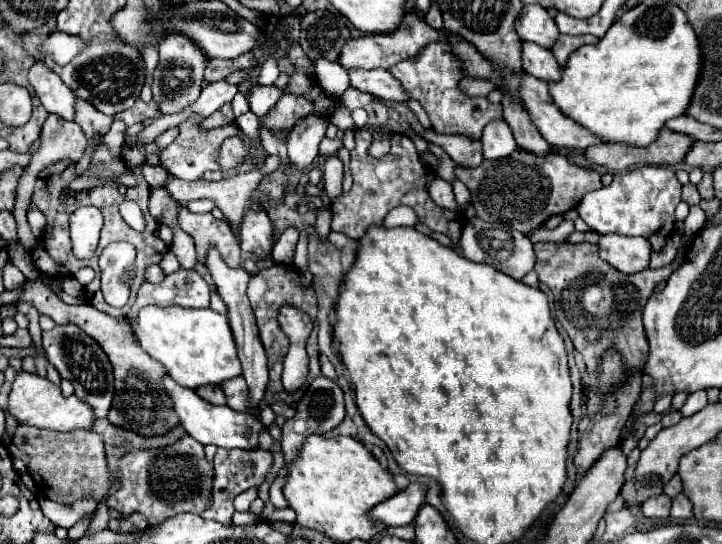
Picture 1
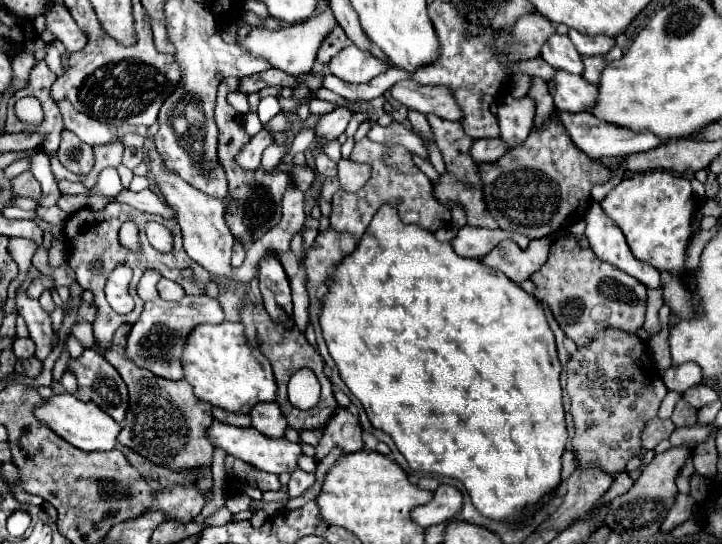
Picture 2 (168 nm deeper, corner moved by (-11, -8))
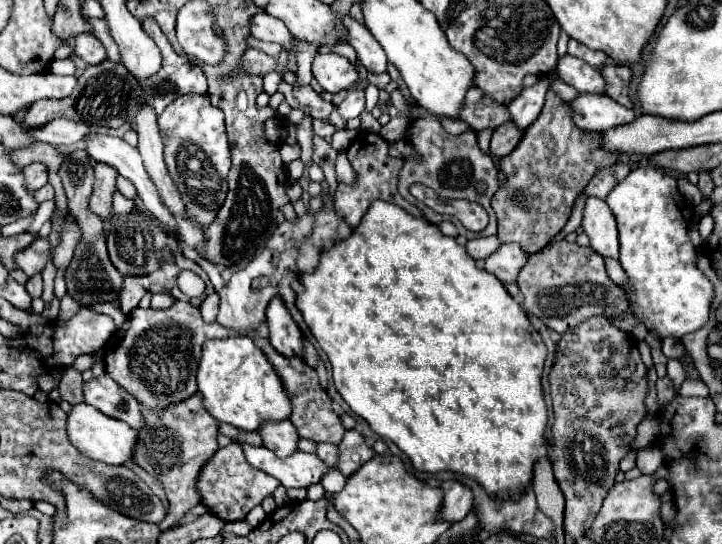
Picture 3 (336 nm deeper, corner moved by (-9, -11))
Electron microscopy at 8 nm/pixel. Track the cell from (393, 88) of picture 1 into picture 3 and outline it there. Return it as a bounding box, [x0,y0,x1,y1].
[457,89,509,131]

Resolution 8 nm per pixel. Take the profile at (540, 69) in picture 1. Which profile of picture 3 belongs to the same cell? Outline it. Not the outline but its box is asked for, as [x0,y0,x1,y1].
[569,93,635,131]

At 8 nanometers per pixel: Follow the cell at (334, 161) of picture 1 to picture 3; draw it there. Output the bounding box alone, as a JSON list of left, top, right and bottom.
[335,153,357,185]

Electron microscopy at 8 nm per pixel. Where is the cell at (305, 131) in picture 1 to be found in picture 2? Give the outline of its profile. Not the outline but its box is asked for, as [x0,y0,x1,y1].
[315,106,353,140]

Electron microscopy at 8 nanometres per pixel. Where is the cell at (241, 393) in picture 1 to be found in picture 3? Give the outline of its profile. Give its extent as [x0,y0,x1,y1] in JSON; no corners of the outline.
[259,419,297,457]

